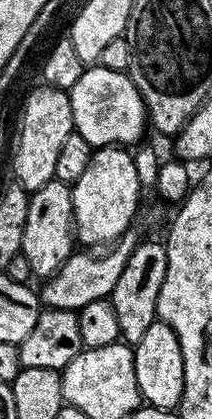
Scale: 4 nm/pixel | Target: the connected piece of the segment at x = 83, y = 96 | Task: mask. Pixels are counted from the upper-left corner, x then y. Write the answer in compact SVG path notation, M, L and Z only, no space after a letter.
M99 65L89 66L72 86L72 125L74 130L86 137L90 145L115 147L136 145L141 142L146 127L144 98L138 93L134 81L123 71L106 69Z

